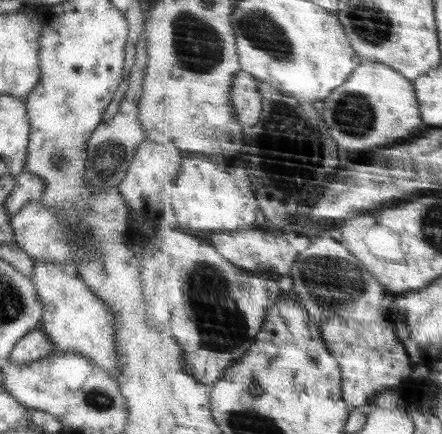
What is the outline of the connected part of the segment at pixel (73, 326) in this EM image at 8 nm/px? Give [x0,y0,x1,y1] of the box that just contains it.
[31,260,119,378]

